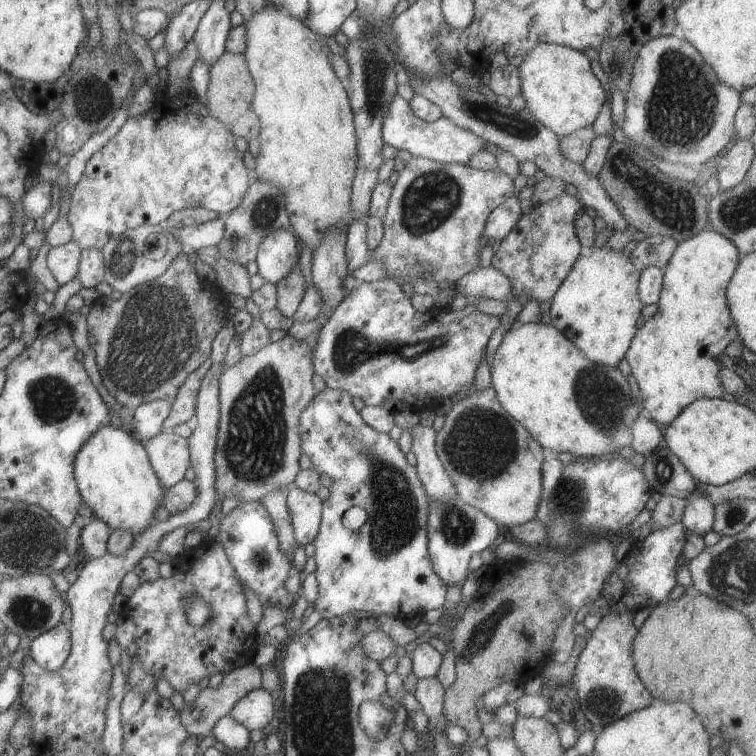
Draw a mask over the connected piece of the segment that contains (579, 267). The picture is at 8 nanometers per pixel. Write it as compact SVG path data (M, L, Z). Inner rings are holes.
M601 245L593 248L589 256L579 256L571 270L554 292L550 305L550 324L562 332L593 364L617 367L618 360L627 352L630 340L635 336L635 322L643 307L638 297L638 280L640 272L631 259L621 251Z

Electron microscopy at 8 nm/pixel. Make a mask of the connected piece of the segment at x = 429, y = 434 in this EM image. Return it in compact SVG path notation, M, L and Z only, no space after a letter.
M417 424L409 430L412 443L410 451L416 458L416 473L430 501L447 503L458 496L452 480L434 449L436 432Z

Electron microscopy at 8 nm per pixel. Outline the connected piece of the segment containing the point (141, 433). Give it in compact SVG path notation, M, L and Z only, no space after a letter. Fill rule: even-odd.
M155 399L132 410L133 433L139 436L142 444L162 430L161 423L167 418L170 408L167 401Z

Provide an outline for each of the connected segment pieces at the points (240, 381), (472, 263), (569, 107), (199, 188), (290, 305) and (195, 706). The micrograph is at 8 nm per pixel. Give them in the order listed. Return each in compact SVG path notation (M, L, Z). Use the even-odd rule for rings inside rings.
M286 334L282 340L267 343L262 349L259 349L252 355L242 356L239 359L239 362L225 368L225 370L221 373L218 380L218 401L220 413L218 414L218 431L213 459L214 489L216 492L216 498L218 496L220 500L223 500L225 497L234 496L238 497L238 500L241 503L247 501L260 501L268 492L281 491L282 489L288 490L291 488L294 478L300 471L297 459L302 453L300 447L299 415L309 404L309 401L316 395L313 384L311 383L311 376L313 376L313 373L311 346L309 346L309 342L305 339L294 339L288 334Z
M412 157L392 186L388 205L381 218L384 231L379 244L368 251L369 258L381 263L386 274L398 285L412 283L417 278L455 284L458 278L479 264L482 247L478 242L483 235L488 214L515 194L512 178L501 170L480 171L463 163L440 163L423 157Z
M541 43L534 46L517 67L520 95L526 102L527 110L558 137L590 127L602 104L609 99L605 88L591 73L589 61L581 51L553 43Z
M191 86L183 93L179 93L175 98L167 96L165 92L157 91L155 101L148 111L142 115L127 117L126 121L118 129L117 133L109 138L107 143L95 152L86 162L78 182L70 192L70 205L66 212L67 222L72 228L72 240L81 249L99 249L109 240L109 237L117 236L123 231L140 227L141 225L162 225L168 216L175 211L201 207L217 212L219 216L227 216L236 206L239 206L241 199L246 195L249 185L253 182L249 178L247 167L243 164L242 153L235 149L233 142L235 137L219 122L213 118L206 107L206 103L200 101L191 90Z
M295 265L291 272L280 280L276 286L276 308L282 316L291 317L297 310L304 295L304 278L299 265Z
M252 662L244 664L242 668L237 667L222 676L220 685L216 690L205 687L200 690L195 701L190 706L185 705L178 716L182 725L186 728L190 737L206 736L210 733L213 725L228 714L233 705L249 691L258 689L261 686L261 668L256 667Z

